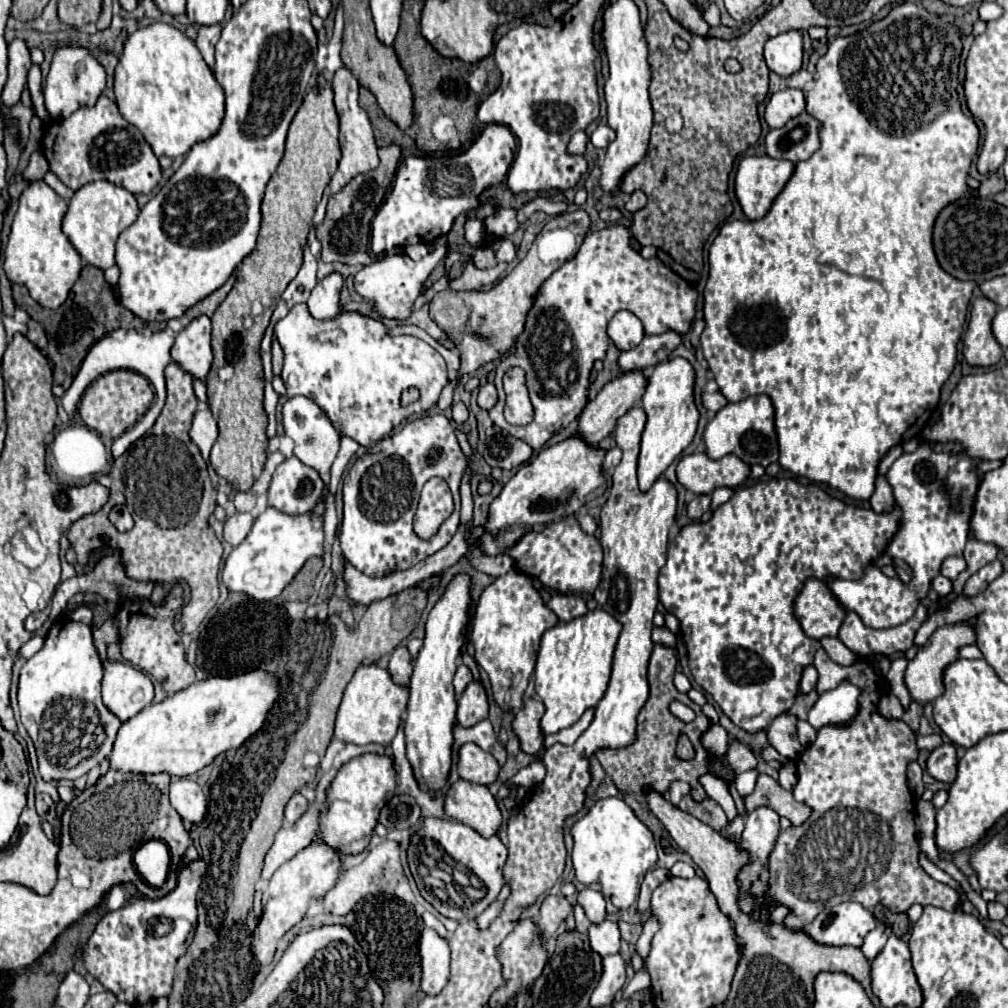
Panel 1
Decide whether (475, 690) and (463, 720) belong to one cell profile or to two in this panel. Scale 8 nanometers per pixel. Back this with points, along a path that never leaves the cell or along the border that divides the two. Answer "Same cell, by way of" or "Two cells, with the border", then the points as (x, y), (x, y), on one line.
Same cell, by way of (468, 704)

